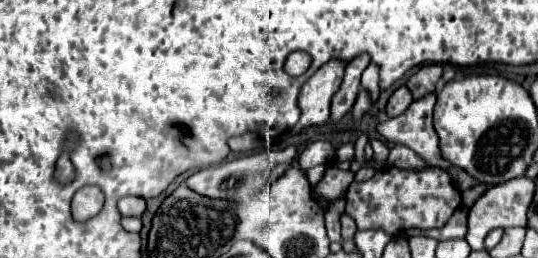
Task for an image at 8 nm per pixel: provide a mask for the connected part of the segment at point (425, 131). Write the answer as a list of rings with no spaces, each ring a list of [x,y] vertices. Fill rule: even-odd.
[[[435,92],[415,100],[403,114],[389,118],[389,126],[381,122],[377,130],[391,144],[403,144],[415,150],[427,164],[449,170],[453,166],[439,154],[439,138],[433,130],[433,106]]]

